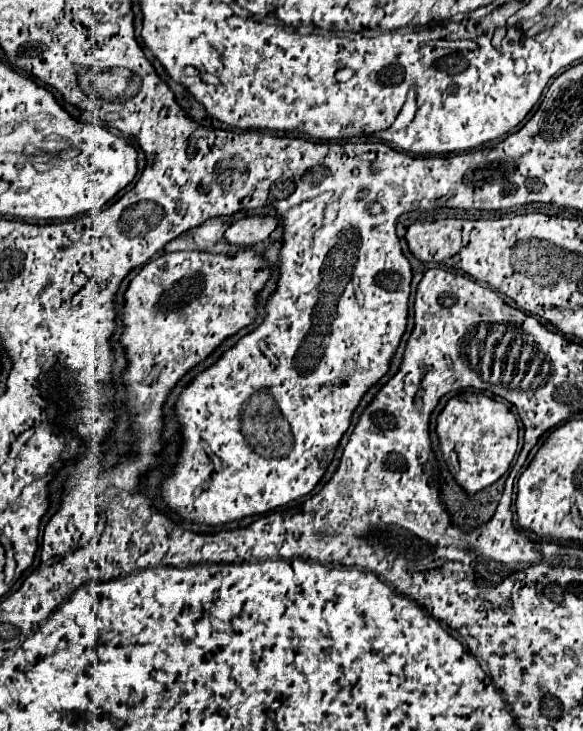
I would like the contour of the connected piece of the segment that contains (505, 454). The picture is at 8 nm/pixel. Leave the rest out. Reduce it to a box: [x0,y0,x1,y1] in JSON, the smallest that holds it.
[438,393,518,495]

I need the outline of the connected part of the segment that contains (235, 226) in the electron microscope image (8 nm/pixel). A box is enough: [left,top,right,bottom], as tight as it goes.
[226,215,278,247]

